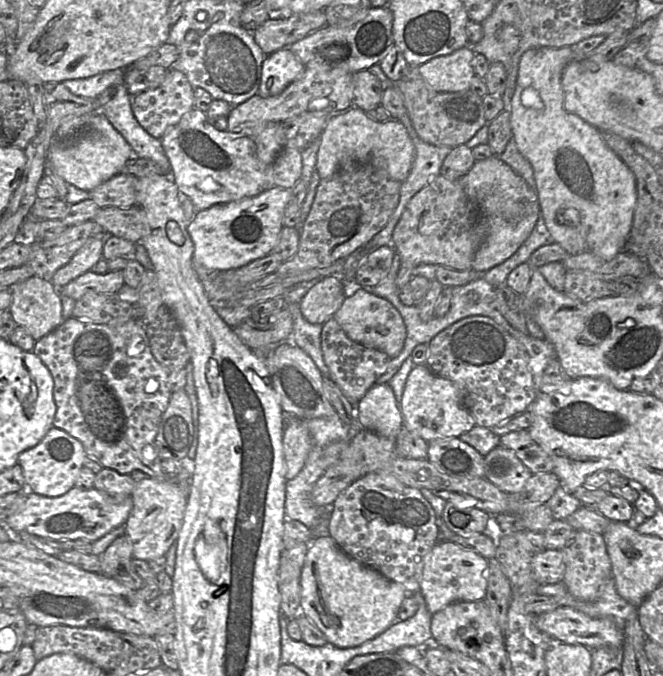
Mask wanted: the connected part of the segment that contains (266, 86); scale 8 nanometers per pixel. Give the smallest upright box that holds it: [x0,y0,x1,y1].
[257,48,305,98]

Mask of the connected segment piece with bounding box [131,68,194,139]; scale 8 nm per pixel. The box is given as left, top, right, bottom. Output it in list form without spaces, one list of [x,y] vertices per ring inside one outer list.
[[[169,68],[164,81],[158,87],[132,97],[131,108],[139,124],[151,136],[161,139],[169,128],[178,124],[194,108],[194,87],[181,71]]]

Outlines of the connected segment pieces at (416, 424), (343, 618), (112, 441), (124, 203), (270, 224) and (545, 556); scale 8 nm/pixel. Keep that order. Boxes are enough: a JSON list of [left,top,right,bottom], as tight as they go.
[[399,364,476,442],[300,535,407,646],[32,317,174,478],[89,173,136,209],[187,187,291,271],[532,549,565,584]]

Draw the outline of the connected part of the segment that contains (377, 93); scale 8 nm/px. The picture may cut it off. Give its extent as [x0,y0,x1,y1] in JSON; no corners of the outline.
[352,70,383,112]

